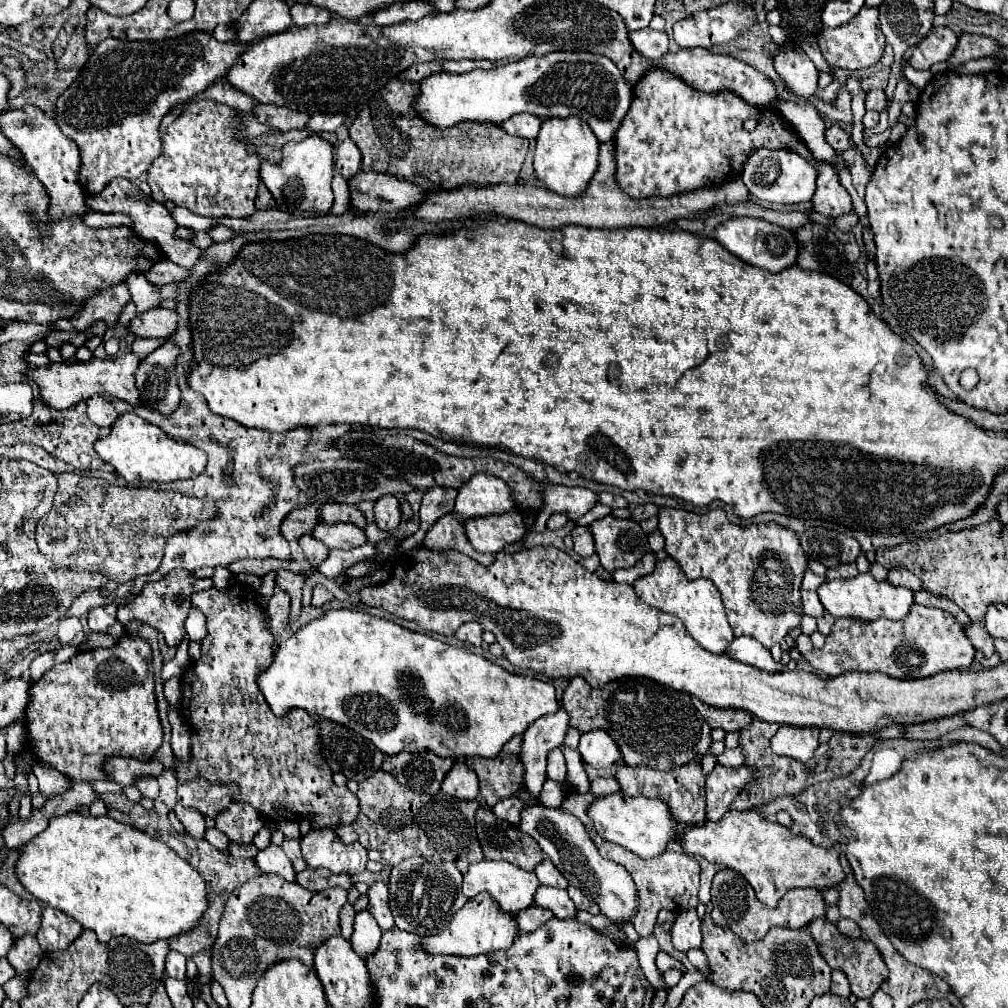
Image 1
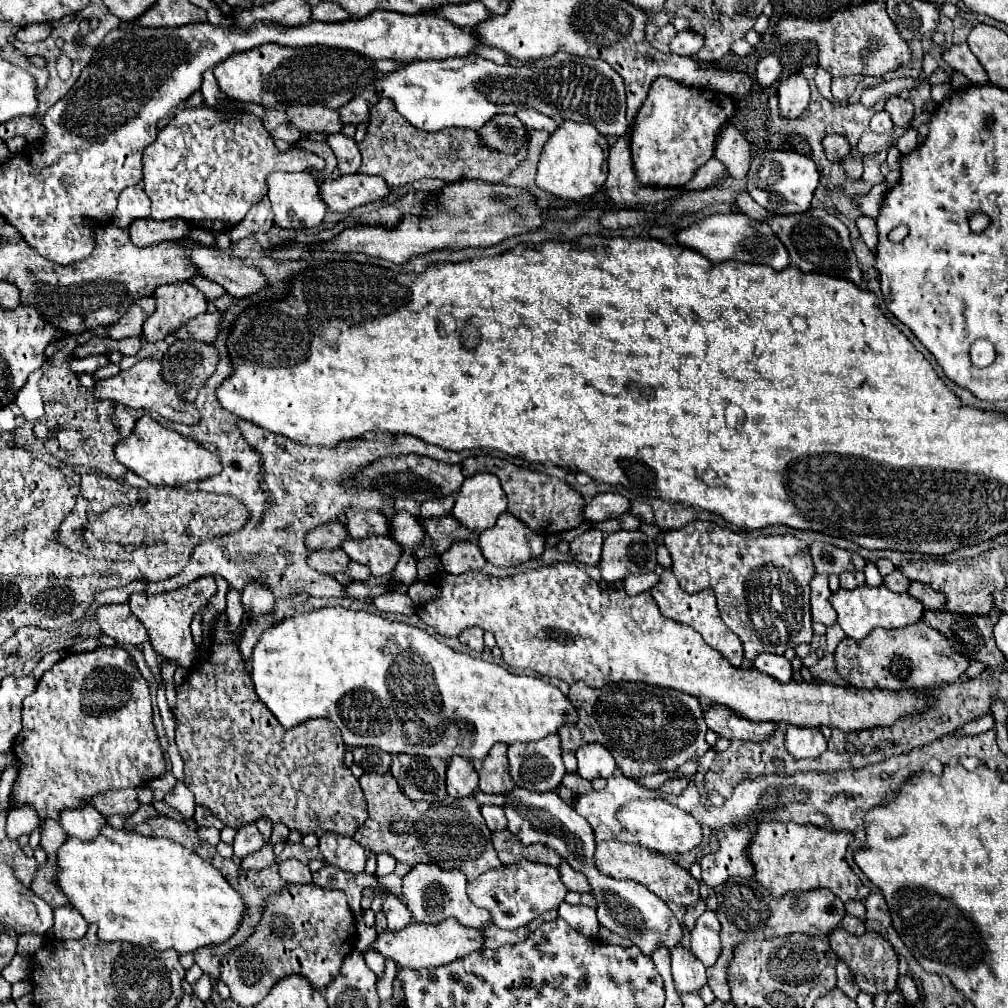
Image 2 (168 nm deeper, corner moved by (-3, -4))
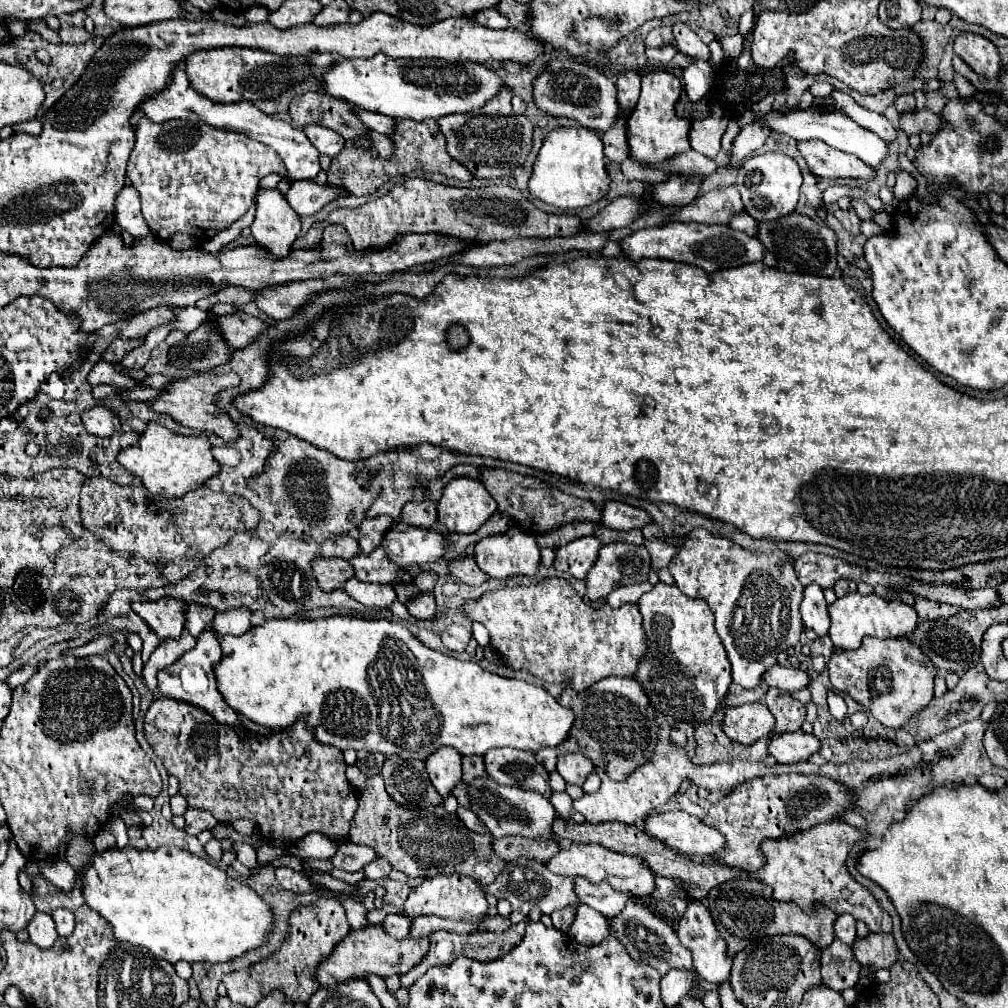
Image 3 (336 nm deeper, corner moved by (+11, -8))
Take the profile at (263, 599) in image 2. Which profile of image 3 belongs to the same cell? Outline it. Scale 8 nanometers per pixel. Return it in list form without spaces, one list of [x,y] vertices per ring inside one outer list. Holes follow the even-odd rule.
[[[238,607],[238,609],[228,609],[228,611],[222,611],[214,617],[212,621],[212,627],[218,635],[242,635],[246,631],[252,629],[252,623],[250,623],[250,609],[248,607]]]

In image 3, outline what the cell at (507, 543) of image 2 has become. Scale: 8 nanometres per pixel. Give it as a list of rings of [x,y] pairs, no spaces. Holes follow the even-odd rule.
[[[518,529],[500,535],[488,535],[474,547],[478,567],[492,579],[508,575],[532,575],[540,565],[540,547],[536,539]]]

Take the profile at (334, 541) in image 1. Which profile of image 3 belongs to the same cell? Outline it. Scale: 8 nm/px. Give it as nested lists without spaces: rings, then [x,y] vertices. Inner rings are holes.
[[[376,547],[370,555],[356,555],[348,559],[356,577],[364,583],[390,583],[394,579],[410,583],[412,577],[404,573],[400,567],[394,567],[390,559],[386,559],[386,553],[382,547]]]

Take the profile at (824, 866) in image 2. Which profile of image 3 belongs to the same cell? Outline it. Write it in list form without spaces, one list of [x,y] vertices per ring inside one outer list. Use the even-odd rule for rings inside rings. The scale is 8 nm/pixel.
[[[828,821],[802,833],[778,837],[774,839],[774,847],[772,839],[766,839],[760,843],[760,851],[766,863],[752,875],[756,881],[772,887],[772,899],[776,901],[792,901],[800,907],[810,907],[814,901],[820,901],[830,907],[836,915],[850,913],[854,919],[864,921],[870,933],[890,933],[892,921],[888,913],[884,913],[878,903],[874,903],[874,897],[866,887],[862,887],[850,877],[844,865],[852,843],[864,837],[866,833],[860,833],[860,829],[854,829],[846,823]]]

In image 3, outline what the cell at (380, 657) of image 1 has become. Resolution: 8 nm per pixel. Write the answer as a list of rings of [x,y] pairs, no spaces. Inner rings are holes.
[[[266,619],[264,625],[252,627],[240,637],[220,637],[220,645],[224,655],[222,663],[214,667],[214,673],[226,703],[234,711],[276,731],[290,727],[294,721],[306,721],[314,725],[322,743],[340,751],[364,749],[404,759],[428,759],[440,747],[452,747],[460,755],[484,755],[496,747],[536,753],[542,747],[560,745],[568,737],[574,721],[572,711],[560,707],[546,689],[522,679],[500,677],[484,671],[478,663],[460,661],[428,649],[406,627],[386,619]]]

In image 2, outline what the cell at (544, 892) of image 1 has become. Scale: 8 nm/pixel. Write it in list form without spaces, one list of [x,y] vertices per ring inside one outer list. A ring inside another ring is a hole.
[[[562,903],[558,907],[558,915],[576,931],[580,931],[586,937],[598,937],[598,929],[600,929],[600,921],[596,917],[596,909],[594,907],[584,907],[584,905],[568,905]]]

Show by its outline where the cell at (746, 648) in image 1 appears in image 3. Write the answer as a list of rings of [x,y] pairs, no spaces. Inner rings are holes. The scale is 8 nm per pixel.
[[[776,663],[774,667],[770,667],[770,671],[762,675],[762,683],[766,683],[768,687],[784,689],[784,691],[798,691],[808,685],[808,675],[802,669],[784,667]]]

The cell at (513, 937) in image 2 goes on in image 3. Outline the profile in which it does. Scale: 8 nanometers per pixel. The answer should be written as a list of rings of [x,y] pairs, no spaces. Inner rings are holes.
[[[520,921],[518,925],[512,925],[510,929],[506,931],[500,931],[500,933],[490,933],[490,931],[470,931],[466,935],[458,935],[458,933],[452,933],[452,931],[436,931],[430,935],[430,951],[426,955],[426,959],[414,967],[414,971],[406,973],[400,977],[400,983],[402,987],[410,987],[418,977],[422,977],[430,967],[434,965],[448,965],[454,961],[454,957],[458,955],[466,955],[466,957],[474,957],[478,961],[492,961],[492,959],[498,959],[502,955],[506,955],[512,947],[516,947],[524,935],[524,927],[526,923]]]

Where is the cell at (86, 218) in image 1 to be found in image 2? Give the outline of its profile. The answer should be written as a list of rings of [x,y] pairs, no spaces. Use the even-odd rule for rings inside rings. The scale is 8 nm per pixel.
[[[140,219],[134,221],[128,229],[132,243],[136,247],[150,247],[156,243],[176,243],[188,237],[188,223],[184,219],[170,219],[170,221],[154,221],[154,219]]]

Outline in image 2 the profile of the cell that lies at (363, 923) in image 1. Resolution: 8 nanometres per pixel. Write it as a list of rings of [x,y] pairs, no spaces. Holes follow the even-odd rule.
[[[368,949],[368,951],[364,953],[364,961],[366,961],[366,965],[376,973],[376,977],[382,977],[382,973],[384,973],[384,957],[382,957],[380,953]]]

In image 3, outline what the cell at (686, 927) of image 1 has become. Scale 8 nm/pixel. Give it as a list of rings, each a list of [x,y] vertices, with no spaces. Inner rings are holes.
[[[690,901],[688,903],[688,909],[686,909],[684,917],[680,919],[676,935],[678,935],[680,943],[692,951],[692,963],[694,963],[694,969],[698,971],[698,975],[702,975],[710,983],[728,981],[732,961],[726,955],[726,941],[718,935],[716,927],[714,927],[714,923],[710,919],[708,909],[700,901]]]

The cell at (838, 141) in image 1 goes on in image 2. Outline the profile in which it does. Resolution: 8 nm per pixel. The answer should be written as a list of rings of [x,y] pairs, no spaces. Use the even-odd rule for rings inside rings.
[[[836,133],[826,135],[826,137],[822,139],[822,147],[824,147],[824,153],[826,153],[828,161],[832,161],[832,163],[842,161],[842,159],[850,153],[850,143],[848,143],[848,139],[842,137],[842,135],[836,135]]]

